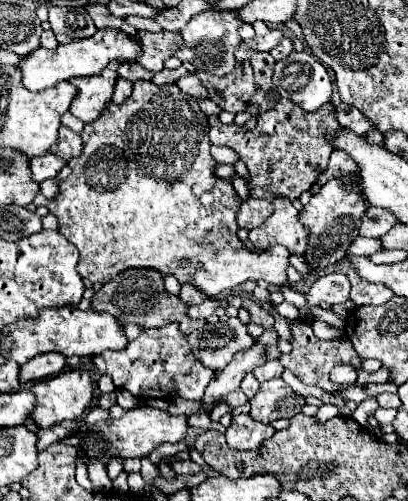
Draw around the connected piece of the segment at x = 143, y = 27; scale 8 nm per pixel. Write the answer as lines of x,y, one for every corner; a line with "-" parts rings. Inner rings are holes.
127,17
127,23
131,23
137,31
161,31
161,25
155,19
143,19
143,17

